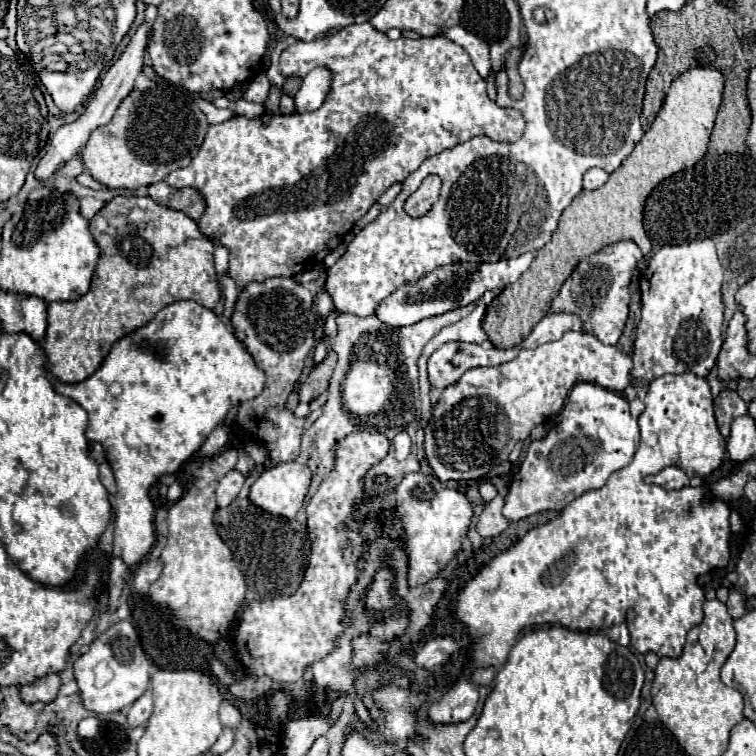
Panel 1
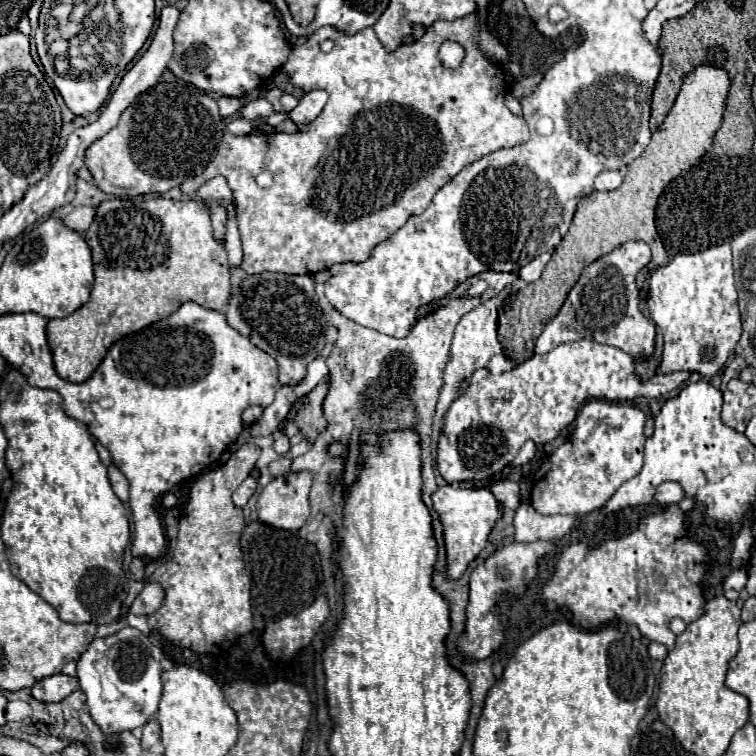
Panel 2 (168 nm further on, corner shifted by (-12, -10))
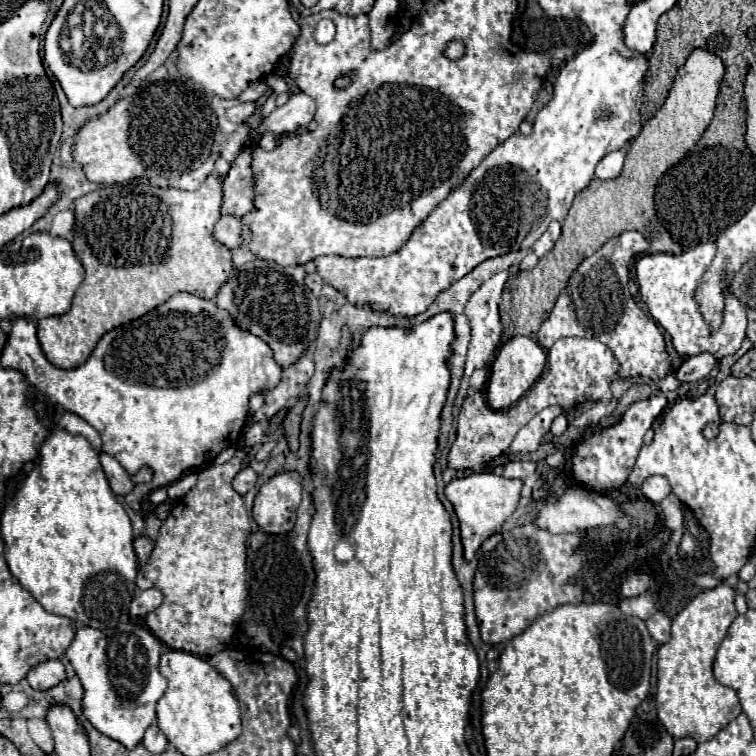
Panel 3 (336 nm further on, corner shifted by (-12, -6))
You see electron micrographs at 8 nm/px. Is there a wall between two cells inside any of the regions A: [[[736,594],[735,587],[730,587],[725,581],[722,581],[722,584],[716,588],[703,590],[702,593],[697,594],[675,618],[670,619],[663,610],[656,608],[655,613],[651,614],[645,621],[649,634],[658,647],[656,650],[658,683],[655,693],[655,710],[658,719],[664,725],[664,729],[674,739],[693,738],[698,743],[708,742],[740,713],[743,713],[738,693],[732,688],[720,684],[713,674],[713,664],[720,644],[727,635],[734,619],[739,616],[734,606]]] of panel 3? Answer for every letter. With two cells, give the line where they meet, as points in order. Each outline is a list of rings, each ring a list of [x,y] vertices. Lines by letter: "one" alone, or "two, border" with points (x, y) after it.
A: two, border (672, 619), (668, 640), (658, 647)

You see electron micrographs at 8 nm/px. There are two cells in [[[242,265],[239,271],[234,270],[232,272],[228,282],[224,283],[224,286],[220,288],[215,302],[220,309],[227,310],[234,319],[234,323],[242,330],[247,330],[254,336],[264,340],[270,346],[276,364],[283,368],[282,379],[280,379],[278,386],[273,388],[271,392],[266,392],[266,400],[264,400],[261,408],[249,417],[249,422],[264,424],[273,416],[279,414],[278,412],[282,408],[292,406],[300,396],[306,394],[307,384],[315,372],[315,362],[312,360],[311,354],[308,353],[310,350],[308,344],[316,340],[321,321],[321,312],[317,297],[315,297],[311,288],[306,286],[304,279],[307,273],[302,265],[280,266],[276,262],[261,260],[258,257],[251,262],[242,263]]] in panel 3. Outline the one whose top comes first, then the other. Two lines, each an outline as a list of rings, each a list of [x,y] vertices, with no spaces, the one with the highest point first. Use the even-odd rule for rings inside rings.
[[[258,257],[242,265],[220,288],[216,305],[227,310],[242,330],[264,340],[280,368],[289,368],[302,355],[308,354],[308,344],[316,340],[321,321],[319,301],[304,281],[307,273],[302,265],[280,266]]]
[[[310,353],[302,355],[296,364],[283,369],[282,379],[276,388],[266,392],[266,400],[261,408],[249,417],[249,422],[264,424],[279,414],[282,408],[288,408],[300,396],[306,394],[307,384],[315,372],[315,362]]]

